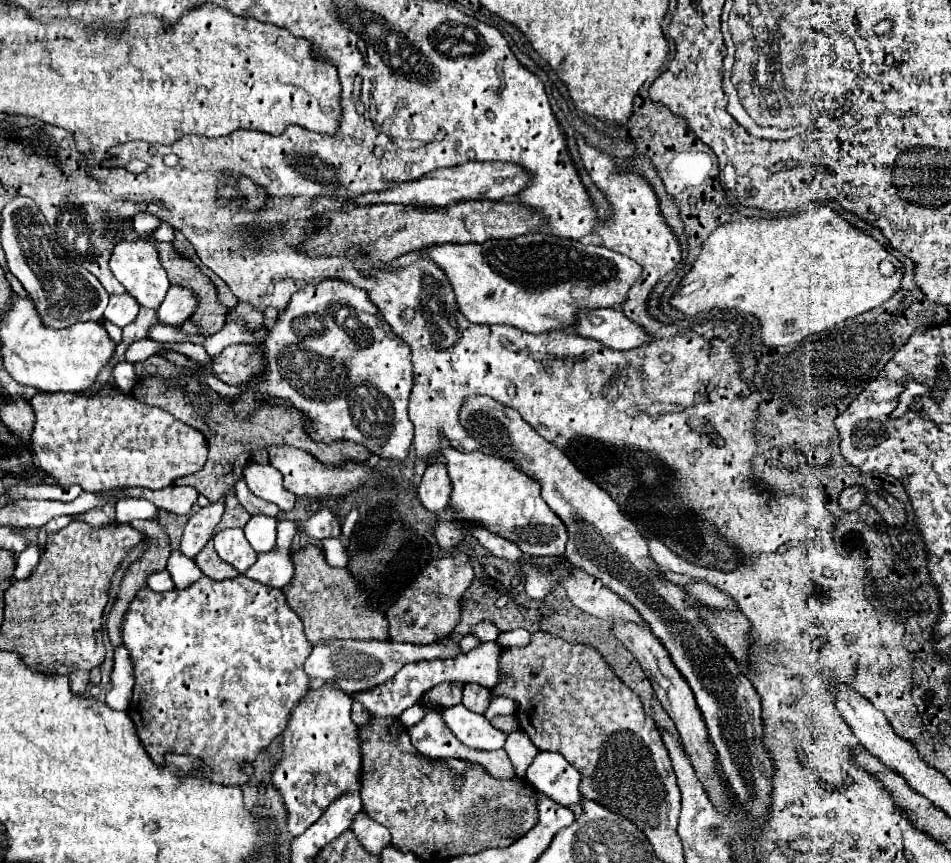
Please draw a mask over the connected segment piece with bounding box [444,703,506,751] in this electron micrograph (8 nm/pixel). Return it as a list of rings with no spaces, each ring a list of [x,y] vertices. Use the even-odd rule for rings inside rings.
[[[462,703],[444,709],[444,721],[466,747],[486,749],[486,751],[504,747],[506,733],[492,727],[484,715],[464,709]]]

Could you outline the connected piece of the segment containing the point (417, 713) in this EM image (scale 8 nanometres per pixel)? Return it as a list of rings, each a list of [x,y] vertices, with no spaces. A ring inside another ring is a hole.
[[[414,705],[414,707],[406,709],[406,711],[400,715],[400,721],[402,721],[404,727],[412,727],[412,725],[416,725],[422,717],[424,717],[424,709],[422,709],[420,705]]]

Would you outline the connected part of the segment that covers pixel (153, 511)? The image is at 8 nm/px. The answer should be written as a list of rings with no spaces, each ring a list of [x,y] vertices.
[[[122,499],[116,505],[116,521],[132,523],[134,519],[158,519],[158,509],[146,499]]]

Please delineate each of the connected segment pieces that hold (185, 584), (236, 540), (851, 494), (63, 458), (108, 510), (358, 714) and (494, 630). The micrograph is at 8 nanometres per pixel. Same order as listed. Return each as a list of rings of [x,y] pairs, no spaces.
[[[172,551],[168,557],[168,567],[166,571],[170,573],[174,587],[176,589],[188,589],[192,583],[196,583],[202,577],[202,571],[194,563],[194,559],[186,557],[180,551]]]
[[[222,529],[214,537],[214,547],[226,563],[230,563],[238,573],[244,573],[250,565],[254,565],[258,553],[248,545],[242,529]]]
[[[850,485],[840,493],[838,503],[844,509],[858,509],[864,503],[864,493],[866,493],[866,489],[862,485]]]
[[[104,385],[94,395],[82,393],[44,393],[38,391],[30,399],[36,423],[32,433],[32,449],[36,455],[38,465],[48,471],[58,485],[70,487],[80,485],[84,491],[100,493],[118,487],[146,487],[146,489],[164,489],[172,485],[176,477],[192,475],[200,471],[208,457],[208,443],[202,433],[176,421],[170,413],[162,411],[160,407],[146,405],[132,395],[122,393],[116,385]]]
[[[108,504],[106,507],[100,507],[100,509],[80,513],[80,519],[84,523],[88,523],[90,527],[94,527],[94,529],[115,523],[115,505]]]
[[[354,701],[352,703],[352,721],[356,725],[364,725],[364,721],[368,721],[368,717],[370,717],[368,709],[364,709],[364,705],[360,705],[358,701]]]
[[[482,621],[482,623],[478,623],[478,625],[470,631],[470,635],[474,635],[478,641],[496,641],[500,633],[502,633],[502,631],[500,631],[494,623],[490,623],[490,621]]]

